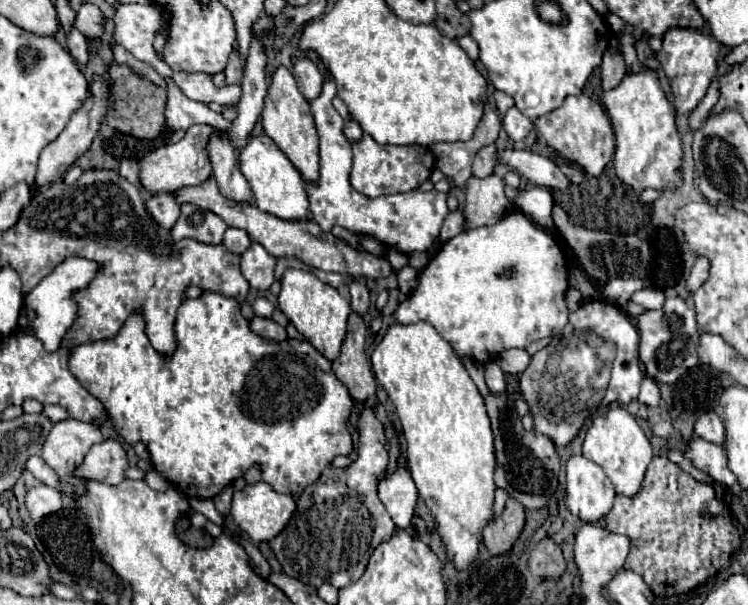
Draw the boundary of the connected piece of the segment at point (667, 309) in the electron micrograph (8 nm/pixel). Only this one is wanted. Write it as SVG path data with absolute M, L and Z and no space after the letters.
M681 297L667 299L663 309L645 311L639 317L639 335L639 357L645 363L647 375L659 383L675 383L681 375L685 375L685 371L701 363L697 355L697 339L701 329L697 327L695 311Z

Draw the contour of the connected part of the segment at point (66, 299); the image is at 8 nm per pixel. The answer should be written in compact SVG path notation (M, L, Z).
M69 257L65 259L61 265L55 267L55 271L51 275L47 275L25 299L25 303L29 307L33 307L35 311L35 319L29 321L25 315L19 317L19 331L29 331L33 333L37 339L43 341L45 351L53 353L59 349L59 343L65 335L65 331L71 327L71 323L75 321L75 313L77 313L77 305L71 301L71 293L89 285L89 281L95 277L97 273L97 265L93 261L81 259L81 257Z

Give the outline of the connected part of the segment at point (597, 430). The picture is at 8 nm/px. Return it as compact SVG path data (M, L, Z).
M611 405L589 425L583 441L583 455L605 471L615 487L615 493L631 497L641 489L647 465L653 459L653 449L635 417L621 405Z

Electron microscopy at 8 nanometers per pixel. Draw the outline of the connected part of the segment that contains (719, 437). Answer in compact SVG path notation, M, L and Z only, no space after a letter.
M707 411L707 413L699 415L699 419L695 423L695 435L703 437L707 441L723 445L723 441L725 441L725 427L723 427L723 423L717 417L715 411Z

